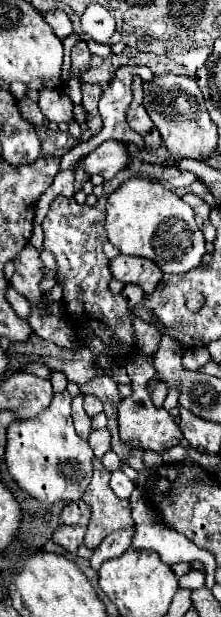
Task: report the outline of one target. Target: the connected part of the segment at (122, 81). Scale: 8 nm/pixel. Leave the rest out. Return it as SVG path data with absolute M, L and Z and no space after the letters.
M126 65L126 67L120 67L120 69L114 73L114 77L112 77L108 89L102 93L102 99L100 99L100 103L98 103L100 115L102 115L102 121L104 121L102 133L100 133L100 135L94 135L88 143L80 143L80 145L76 145L72 151L68 151L68 153L62 157L62 169L74 167L74 163L76 163L80 157L88 155L94 147L98 147L100 143L104 143L104 141L108 141L108 139L118 139L118 141L134 143L134 145L138 145L138 147L144 145L144 139L142 139L140 135L136 135L136 133L130 129L130 125L126 123L126 117L124 117L124 115L126 115L126 109L128 109L128 105L130 105L130 101L132 101L132 89L130 89L130 85L132 85L132 81L134 81L136 75L140 75L142 79L148 79L148 77L152 77L152 71L150 71L148 67L128 67L128 65Z

